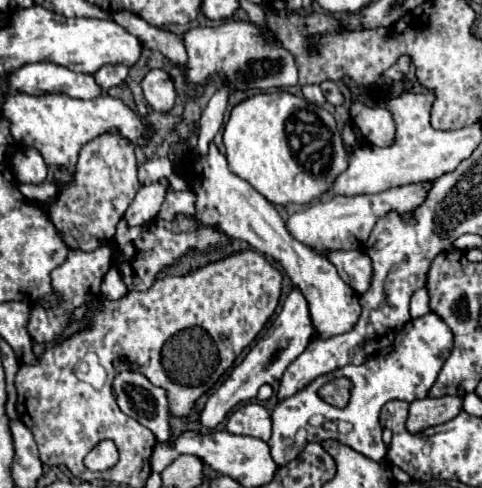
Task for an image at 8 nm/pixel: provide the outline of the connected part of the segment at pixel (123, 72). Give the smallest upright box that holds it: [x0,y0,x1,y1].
[94,65,128,93]

